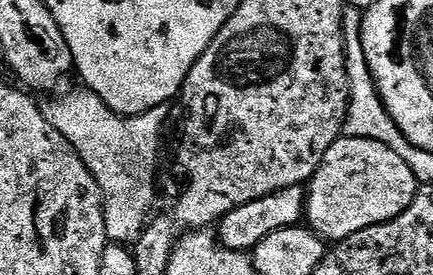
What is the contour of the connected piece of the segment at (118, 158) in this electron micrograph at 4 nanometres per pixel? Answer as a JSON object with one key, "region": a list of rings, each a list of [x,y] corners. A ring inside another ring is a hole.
{"region":[[[157,106],[137,116],[113,112],[98,114],[94,118],[95,130],[87,136],[86,142],[77,143],[78,155],[102,189],[106,236],[111,243],[133,244],[148,225],[150,209],[158,194],[158,165],[162,162],[162,129],[166,126],[166,112],[166,106]]]}

